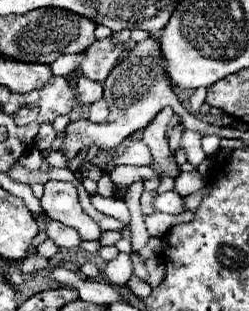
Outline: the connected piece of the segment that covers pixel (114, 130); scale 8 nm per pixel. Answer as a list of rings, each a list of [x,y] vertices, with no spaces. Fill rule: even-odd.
[[[149,35],[141,43],[135,43],[135,47],[127,49],[121,55],[121,59],[117,63],[117,69],[113,69],[103,83],[105,89],[113,89],[113,107],[111,107],[109,119],[105,123],[91,123],[87,119],[71,121],[67,125],[67,137],[65,137],[65,143],[63,143],[63,153],[71,159],[83,147],[91,147],[93,143],[99,149],[113,149],[127,135],[147,127],[149,121],[153,121],[155,115],[167,105],[171,105],[179,117],[185,117],[187,111],[183,109],[183,105],[179,103],[179,97],[175,95],[165,67],[167,67],[167,59],[163,57],[161,45],[153,35]]]

